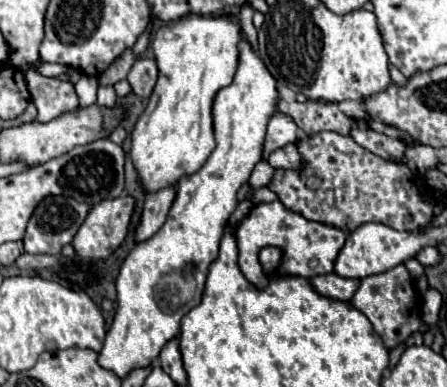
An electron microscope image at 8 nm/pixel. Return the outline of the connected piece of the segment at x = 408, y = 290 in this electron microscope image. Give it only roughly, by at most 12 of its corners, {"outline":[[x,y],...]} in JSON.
{"outline":[[404,265],[364,277],[350,303],[386,347],[424,333]]}

